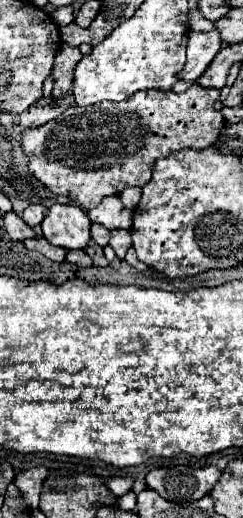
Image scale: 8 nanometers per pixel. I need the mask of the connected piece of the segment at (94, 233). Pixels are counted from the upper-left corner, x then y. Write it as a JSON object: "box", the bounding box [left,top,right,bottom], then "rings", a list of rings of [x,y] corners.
{"box":[91,224,109,246],"rings":[[[93,224],[91,226],[91,238],[99,244],[99,246],[107,246],[109,244],[109,230],[105,226]]]}

